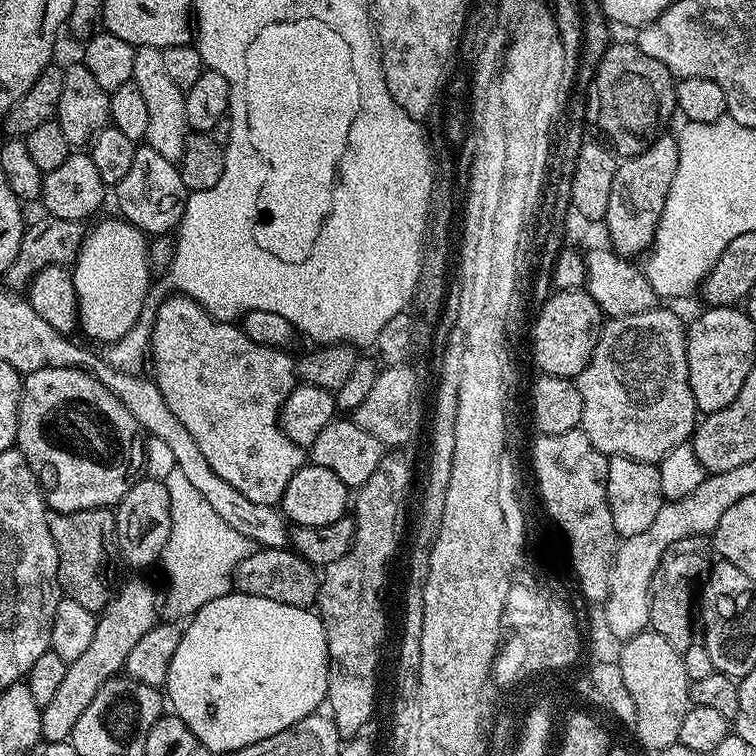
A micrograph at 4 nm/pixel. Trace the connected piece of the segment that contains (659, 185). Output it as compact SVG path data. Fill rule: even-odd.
M675 135L659 136L643 152L621 159L616 165L614 182L610 186L610 206L606 206L602 224L608 227L607 243L620 256L636 258L639 252L644 254L651 249L674 174L678 170L679 139Z

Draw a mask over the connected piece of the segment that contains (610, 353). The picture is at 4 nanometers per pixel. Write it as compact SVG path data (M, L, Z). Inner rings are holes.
M657 306L645 312L609 319L601 327L590 362L575 377L574 383L582 394L580 428L605 456L625 456L638 462L656 464L674 446L685 443L696 430L698 409L690 390L690 374L686 362L685 321L680 321L668 308Z

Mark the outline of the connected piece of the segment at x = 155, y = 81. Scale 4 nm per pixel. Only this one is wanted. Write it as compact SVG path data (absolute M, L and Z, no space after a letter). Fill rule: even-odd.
M136 49L132 81L138 86L138 90L142 90L142 98L146 98L146 110L150 113L150 122L146 126L147 147L158 150L158 154L162 154L162 158L166 158L173 162L180 161L182 154L184 153L184 142L190 135L190 129L186 122L186 102L184 101L185 89L180 88L178 82L174 82L174 78L170 78L170 74L166 74L166 62L162 59L161 49Z

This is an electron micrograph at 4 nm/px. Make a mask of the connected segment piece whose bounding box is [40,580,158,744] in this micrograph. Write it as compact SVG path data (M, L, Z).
M144 580L126 581L121 586L120 593L117 596L115 593L103 612L99 613L90 646L76 661L69 663L66 678L62 678L54 698L49 704L43 705L40 713L40 735L47 743L63 744L71 737L74 722L78 722L78 718L82 718L82 713L86 711L86 706L94 702L94 694L98 694L100 687L123 669L138 638L142 638L142 634L146 634L157 622L158 596L156 600L155 586Z

